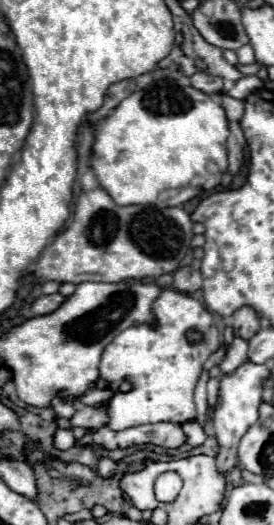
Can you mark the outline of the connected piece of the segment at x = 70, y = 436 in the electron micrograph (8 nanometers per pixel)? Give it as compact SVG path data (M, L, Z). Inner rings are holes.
M58 429L53 435L53 443L54 446L59 446L63 448L63 449L59 449L61 451L68 450L68 446L72 447L75 443L75 437L72 429L68 429L68 430Z

